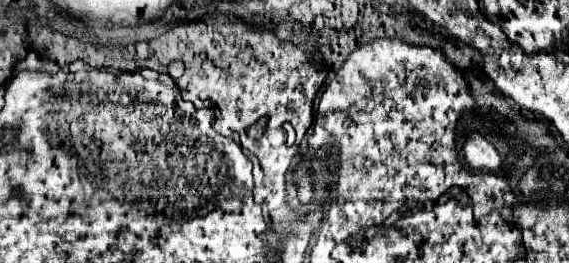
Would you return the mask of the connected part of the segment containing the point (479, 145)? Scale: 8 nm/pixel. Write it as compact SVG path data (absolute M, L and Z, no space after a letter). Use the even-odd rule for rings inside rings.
M477 132L467 136L463 152L473 170L499 170L499 166L501 166L499 152L493 148L491 142L487 142Z

